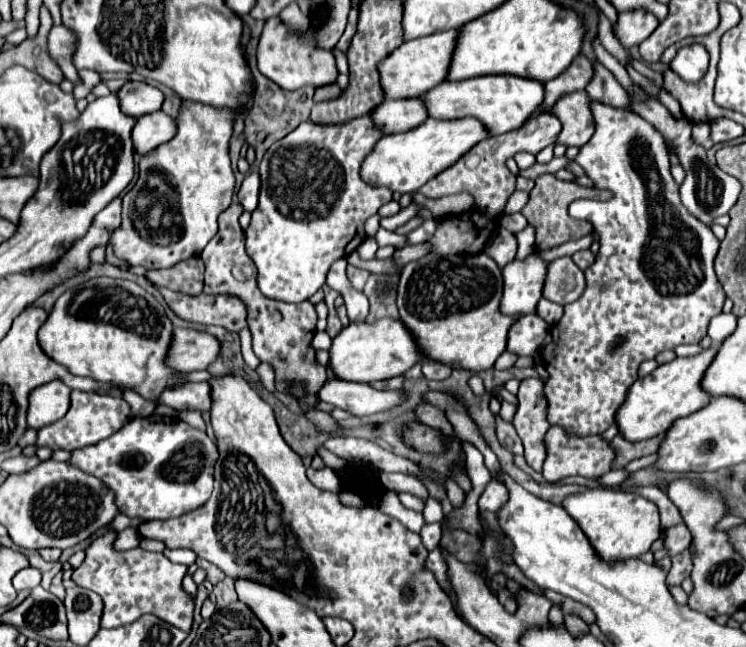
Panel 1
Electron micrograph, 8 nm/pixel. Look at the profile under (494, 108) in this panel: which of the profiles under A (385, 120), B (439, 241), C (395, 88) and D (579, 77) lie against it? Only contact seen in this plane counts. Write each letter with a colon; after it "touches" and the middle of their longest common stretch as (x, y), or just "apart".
A: touches (425, 107)
B: touches (512, 129)
C: touches (432, 87)
D: touches (542, 100)

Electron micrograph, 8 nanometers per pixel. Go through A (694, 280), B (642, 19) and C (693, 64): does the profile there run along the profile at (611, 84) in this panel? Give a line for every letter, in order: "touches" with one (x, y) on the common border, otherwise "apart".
A: touches (610, 105)
B: apart
C: apart

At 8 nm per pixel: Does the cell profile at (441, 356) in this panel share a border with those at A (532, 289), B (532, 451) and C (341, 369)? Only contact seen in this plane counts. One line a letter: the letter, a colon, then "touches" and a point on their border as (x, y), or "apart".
A: touches (501, 297)
B: apart
C: touches (412, 337)

